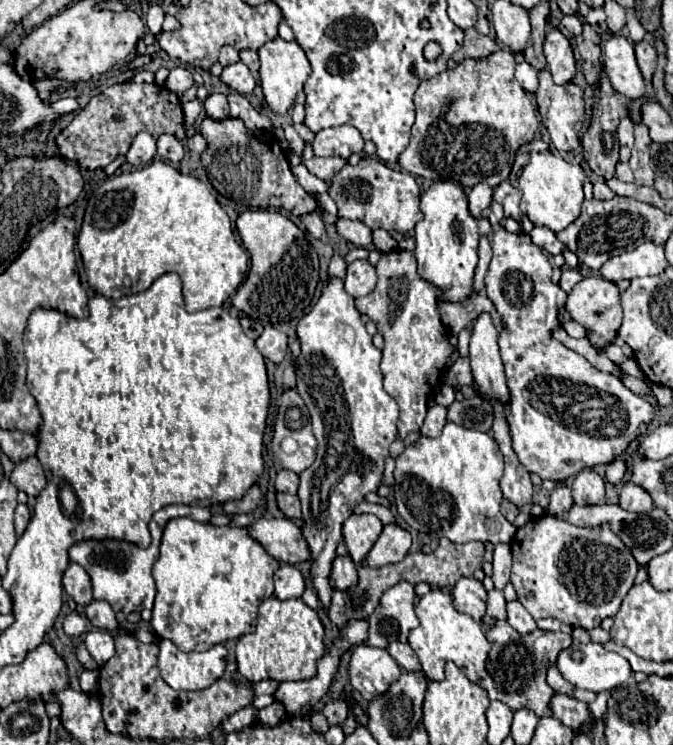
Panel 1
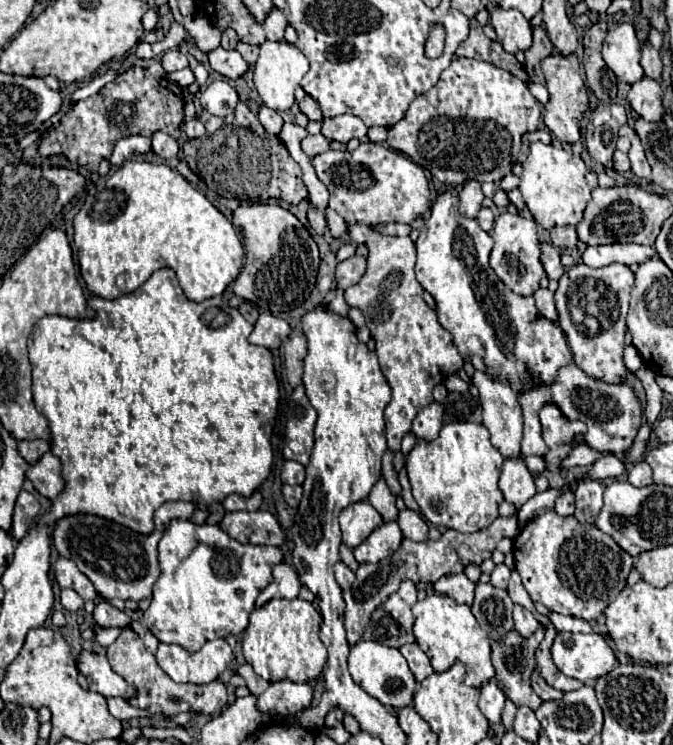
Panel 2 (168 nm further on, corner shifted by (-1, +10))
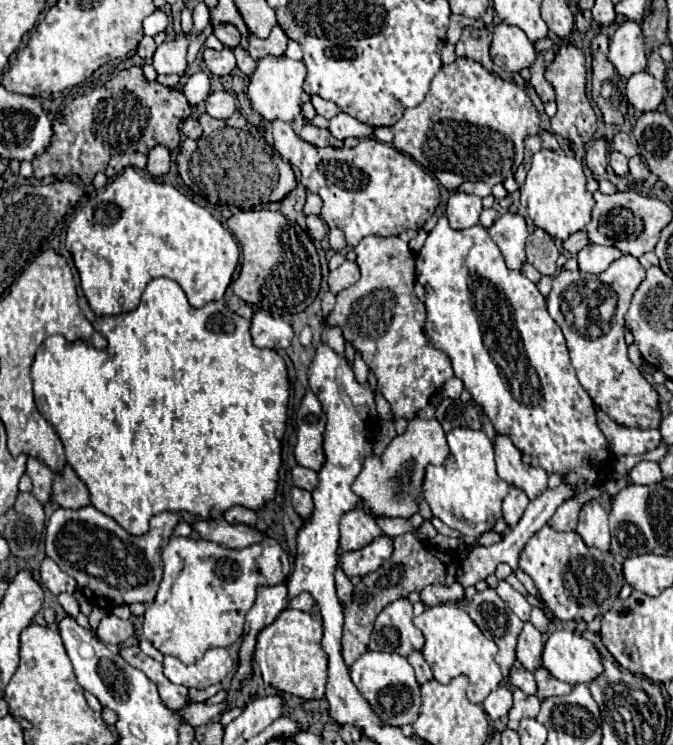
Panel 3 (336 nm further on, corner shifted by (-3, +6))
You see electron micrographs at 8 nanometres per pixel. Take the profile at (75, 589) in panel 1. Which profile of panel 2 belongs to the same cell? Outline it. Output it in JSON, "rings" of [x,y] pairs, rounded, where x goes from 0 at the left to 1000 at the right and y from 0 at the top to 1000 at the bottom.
{"rings":[[[89,748],[80,756],[80,774],[83,774],[83,780],[86,780],[89,788],[110,791],[125,807],[137,807],[143,801],[143,791],[134,783],[134,777],[125,769],[119,769],[116,761],[104,750]]]}

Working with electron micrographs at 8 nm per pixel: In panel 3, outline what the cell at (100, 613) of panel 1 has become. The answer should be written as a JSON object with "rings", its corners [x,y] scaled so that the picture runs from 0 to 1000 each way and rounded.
{"rings":[[[163,823],[149,834],[149,839],[143,844],[143,852],[155,863],[175,866],[175,863],[184,863],[190,855],[199,852],[199,839],[193,834],[184,834],[184,831]]]}

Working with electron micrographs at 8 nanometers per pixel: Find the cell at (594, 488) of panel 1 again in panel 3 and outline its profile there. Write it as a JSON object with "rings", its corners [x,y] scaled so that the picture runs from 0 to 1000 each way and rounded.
{"rings":[[[877,670],[859,694],[859,718],[871,732],[903,740],[906,734],[906,713],[903,713],[903,689],[892,678],[889,670]]]}

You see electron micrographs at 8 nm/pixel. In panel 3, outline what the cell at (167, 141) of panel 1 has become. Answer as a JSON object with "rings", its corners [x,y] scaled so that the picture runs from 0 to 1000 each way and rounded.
{"rings":[[[232,195],[220,203],[220,224],[217,230],[229,238],[247,235],[253,227],[253,200],[244,195]]]}

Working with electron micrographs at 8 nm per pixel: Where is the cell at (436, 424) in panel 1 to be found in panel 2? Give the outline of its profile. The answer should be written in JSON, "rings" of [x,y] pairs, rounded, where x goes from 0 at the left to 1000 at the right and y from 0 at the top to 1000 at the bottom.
{"rings":[[[639,541],[636,546],[630,546],[612,565],[612,576],[609,581],[618,589],[627,592],[642,592],[651,587],[657,576],[657,546],[651,541]]]}

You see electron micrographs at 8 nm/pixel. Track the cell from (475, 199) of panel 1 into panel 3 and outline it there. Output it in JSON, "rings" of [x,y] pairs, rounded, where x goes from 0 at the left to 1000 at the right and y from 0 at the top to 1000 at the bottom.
{"rings":[[[678,256],[666,267],[666,294],[672,307],[692,307],[710,299],[716,283],[716,267],[689,256]]]}

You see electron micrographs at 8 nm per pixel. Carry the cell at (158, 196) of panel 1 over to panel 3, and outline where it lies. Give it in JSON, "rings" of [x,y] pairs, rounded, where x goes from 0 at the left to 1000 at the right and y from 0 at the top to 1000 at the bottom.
{"rings":[[[199,224],[184,227],[163,248],[146,256],[146,262],[116,283],[101,305],[98,332],[110,345],[122,391],[143,423],[196,417],[205,409],[217,383],[232,372],[259,374],[276,393],[285,412],[303,412],[312,404],[330,401],[357,350],[354,323],[315,286],[270,262],[262,251],[211,238]]]}

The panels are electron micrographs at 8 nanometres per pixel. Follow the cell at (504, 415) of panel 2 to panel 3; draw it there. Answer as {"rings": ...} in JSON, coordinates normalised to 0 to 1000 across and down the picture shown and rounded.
{"rings":[[[737,584],[734,613],[740,638],[752,648],[773,654],[788,670],[796,670],[814,654],[814,635],[799,627],[785,627],[776,619],[776,605],[755,584]]]}

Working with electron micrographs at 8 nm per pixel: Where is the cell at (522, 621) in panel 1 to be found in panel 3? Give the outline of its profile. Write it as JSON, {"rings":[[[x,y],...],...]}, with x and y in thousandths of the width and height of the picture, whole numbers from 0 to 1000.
{"rings":[[[782,834],[782,836],[779,836],[779,844],[776,844],[773,855],[770,855],[767,885],[770,885],[782,898],[793,901],[793,898],[802,893],[805,871],[808,871],[808,860],[805,860],[802,847],[799,847],[788,834]]]}

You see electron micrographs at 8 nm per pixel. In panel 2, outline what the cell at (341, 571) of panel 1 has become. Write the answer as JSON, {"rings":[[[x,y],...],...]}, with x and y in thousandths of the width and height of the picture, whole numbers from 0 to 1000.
{"rings":[[[508,753],[499,756],[496,766],[499,766],[499,780],[502,780],[502,785],[505,785],[508,791],[517,791],[517,788],[526,783],[526,769],[523,769]]]}

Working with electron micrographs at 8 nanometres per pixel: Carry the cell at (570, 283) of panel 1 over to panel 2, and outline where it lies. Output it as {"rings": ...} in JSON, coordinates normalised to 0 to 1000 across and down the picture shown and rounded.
{"rings":[[[802,329],[805,334],[805,356],[808,356],[808,364],[814,369],[814,374],[832,374],[835,366],[838,366],[838,358],[832,353],[832,337],[820,329]]]}

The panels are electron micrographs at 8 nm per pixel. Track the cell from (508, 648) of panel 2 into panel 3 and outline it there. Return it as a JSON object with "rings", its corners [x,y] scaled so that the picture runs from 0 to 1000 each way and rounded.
{"rings":[[[773,925],[761,928],[764,933],[764,946],[755,957],[755,976],[770,979],[770,970],[776,962],[796,962],[802,954],[802,938],[793,933],[782,933]]]}

